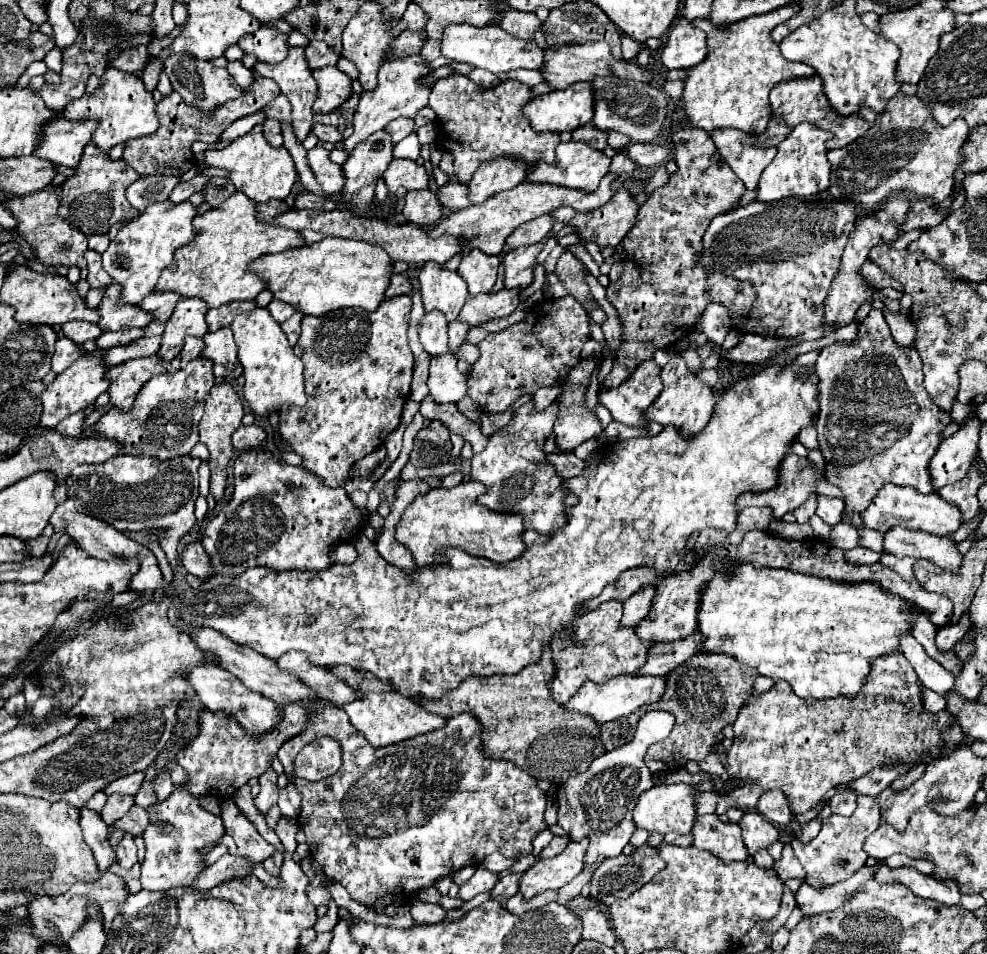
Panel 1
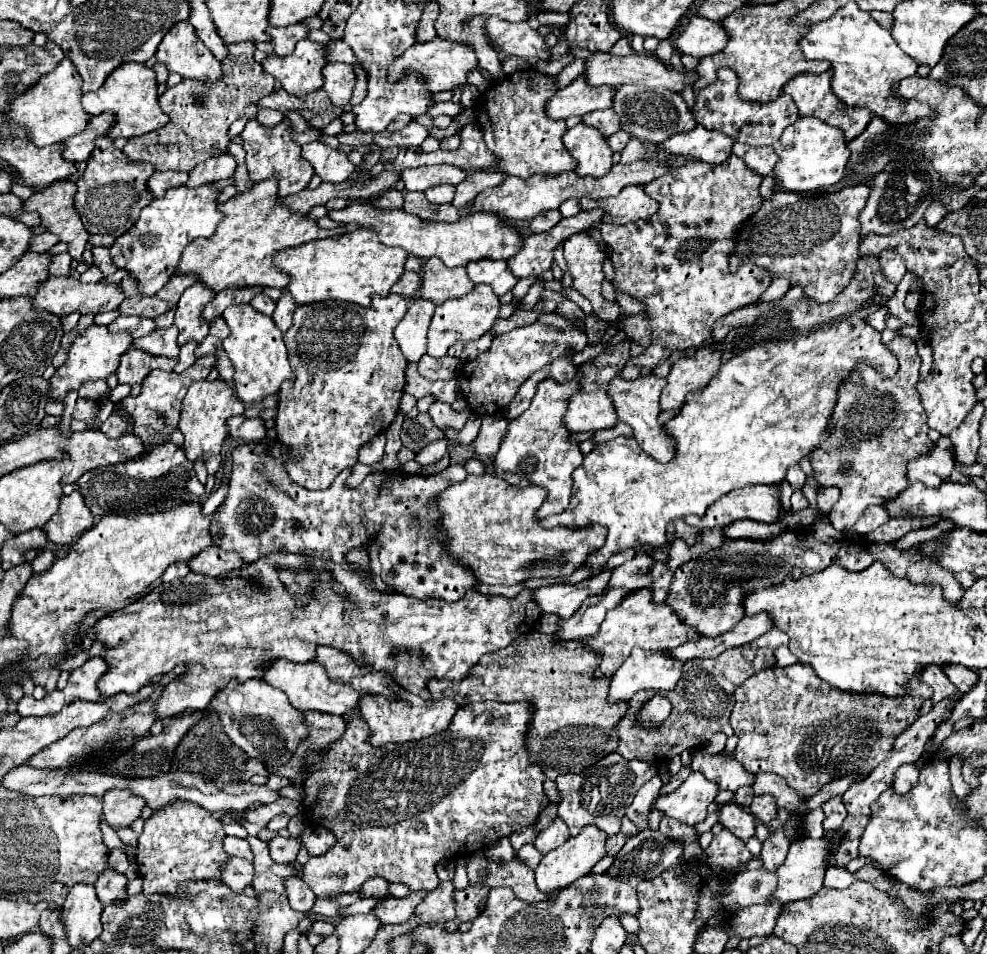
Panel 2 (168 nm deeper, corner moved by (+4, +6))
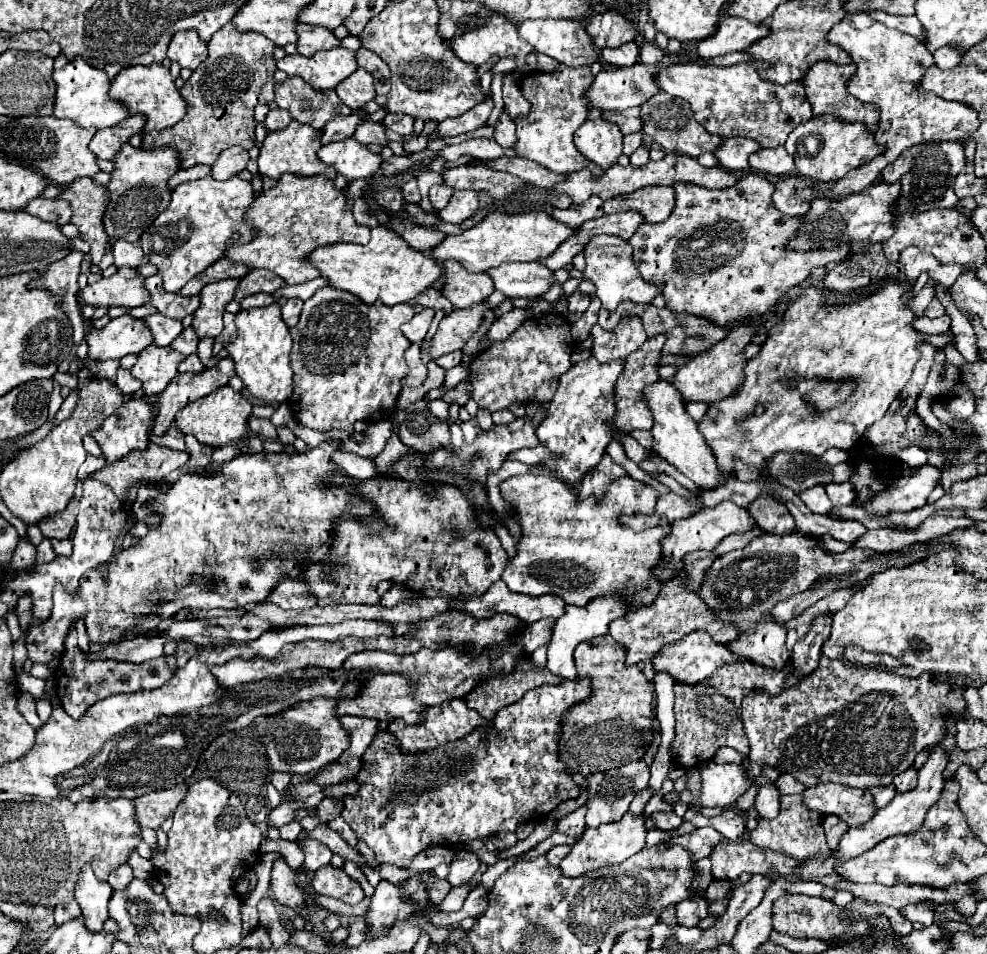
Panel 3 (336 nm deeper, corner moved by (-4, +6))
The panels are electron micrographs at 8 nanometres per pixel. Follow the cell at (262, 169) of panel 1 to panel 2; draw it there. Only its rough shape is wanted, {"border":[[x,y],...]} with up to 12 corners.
{"border":[[246,123],[248,175],[278,181],[278,195],[314,175],[290,139],[290,123]]}

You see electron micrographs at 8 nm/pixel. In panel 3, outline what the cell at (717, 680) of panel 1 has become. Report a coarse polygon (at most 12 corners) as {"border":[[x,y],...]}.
{"border":[[748,659],[698,685],[676,683],[672,761],[684,769],[720,747],[748,755],[740,703],[778,695],[790,665]]}

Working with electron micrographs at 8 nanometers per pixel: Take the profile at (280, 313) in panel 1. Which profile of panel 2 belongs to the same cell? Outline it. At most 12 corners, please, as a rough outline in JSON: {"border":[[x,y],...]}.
{"border":[[258,293],[250,305],[264,313],[272,315],[276,303],[266,297]]}

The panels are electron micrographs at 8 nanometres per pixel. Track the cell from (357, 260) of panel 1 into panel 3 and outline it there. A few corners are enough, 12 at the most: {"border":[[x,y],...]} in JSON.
{"border":[[386,227],[310,263],[364,303],[414,299],[440,265]]}

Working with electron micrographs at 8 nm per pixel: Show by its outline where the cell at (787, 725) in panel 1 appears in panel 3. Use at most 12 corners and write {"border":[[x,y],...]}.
{"border":[[822,657],[742,701],[750,761],[890,785],[964,687]]}

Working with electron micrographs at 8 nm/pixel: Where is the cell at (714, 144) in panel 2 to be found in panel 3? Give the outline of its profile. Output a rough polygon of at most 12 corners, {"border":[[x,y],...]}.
{"border":[[724,139],[714,151],[720,165],[746,171],[748,157],[760,151],[752,139]]}

